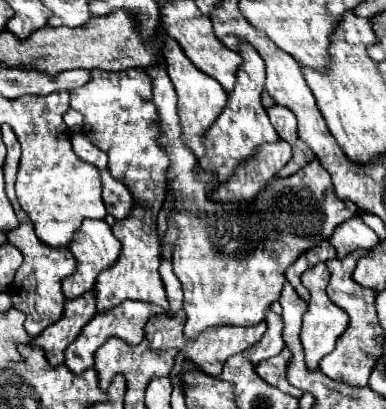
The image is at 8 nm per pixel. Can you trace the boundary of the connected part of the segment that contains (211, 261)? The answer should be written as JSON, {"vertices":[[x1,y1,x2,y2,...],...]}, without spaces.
{"vertices":[[150,67,146,73,152,77,154,87,154,103,160,113,160,127,162,127,162,147,166,147,170,155,170,167,168,167,168,187,174,189,176,195,176,209,168,217,174,221,180,229,180,241,172,255,174,273,182,283,184,291,184,311,186,311,186,325,184,325,184,337,196,339,202,331,210,327,222,327,222,325,242,325,252,327,264,321,264,311,270,307,272,301,280,297,280,291,284,287,284,271,298,259,306,247,318,243,318,239,328,239,330,231,350,215,356,215,358,209,350,201,342,201,334,195,332,181,328,171,322,167,318,159,310,163,310,167,304,167,296,175,290,177,278,177,266,191,258,195,254,203,246,207,246,203,214,203,208,201,204,195,204,185,200,175,194,173,196,157,190,151,190,147,182,139,182,125,178,117,178,101,176,91,166,75,166,67]]}

